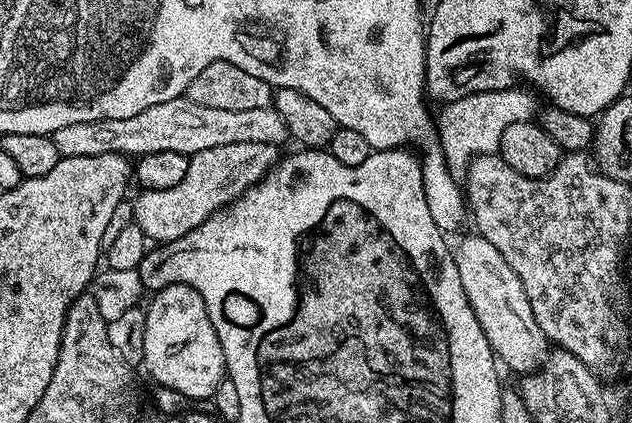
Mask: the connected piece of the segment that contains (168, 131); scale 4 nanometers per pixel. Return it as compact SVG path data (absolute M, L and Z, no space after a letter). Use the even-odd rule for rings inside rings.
M188 95L167 99L167 103L155 103L155 107L147 107L147 111L131 115L131 119L99 119L91 123L67 123L67 127L59 127L59 131L55 131L51 136L62 157L123 153L133 159L155 151L179 151L192 155L199 151L207 151L211 147L227 147L227 143L267 143L281 147L284 146L284 141L290 140L287 123L283 123L283 115L279 115L279 111L272 105L255 107L248 111L222 111L219 107L203 107L203 103L195 103Z

